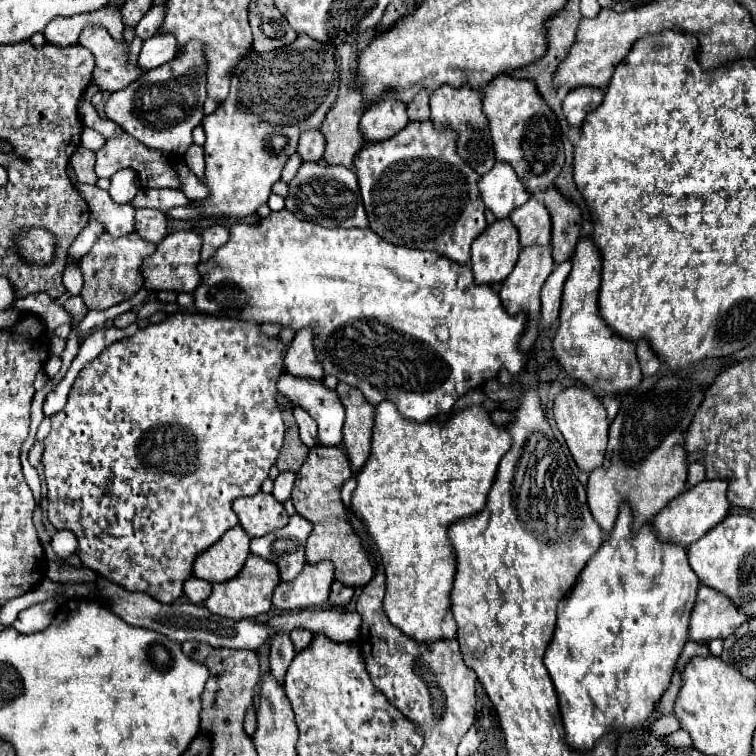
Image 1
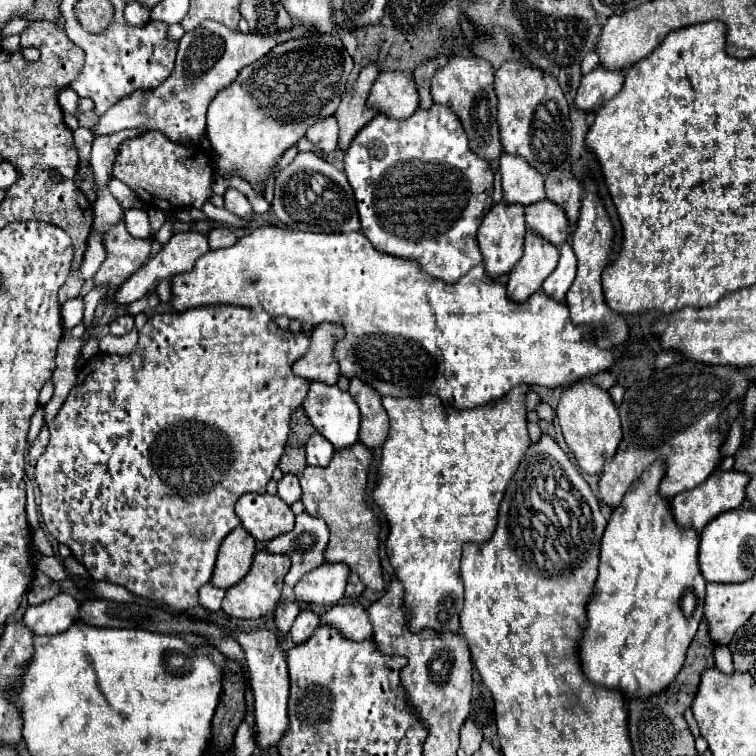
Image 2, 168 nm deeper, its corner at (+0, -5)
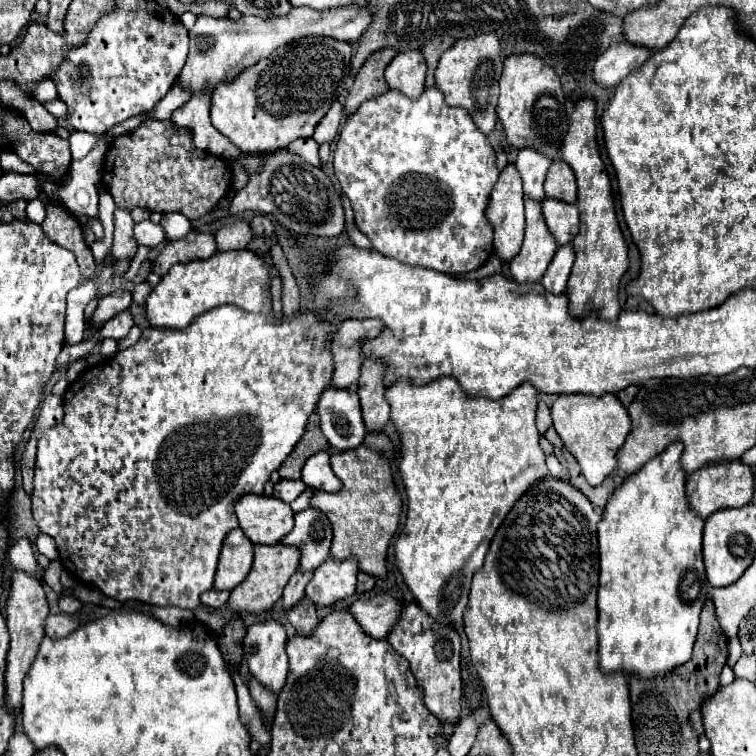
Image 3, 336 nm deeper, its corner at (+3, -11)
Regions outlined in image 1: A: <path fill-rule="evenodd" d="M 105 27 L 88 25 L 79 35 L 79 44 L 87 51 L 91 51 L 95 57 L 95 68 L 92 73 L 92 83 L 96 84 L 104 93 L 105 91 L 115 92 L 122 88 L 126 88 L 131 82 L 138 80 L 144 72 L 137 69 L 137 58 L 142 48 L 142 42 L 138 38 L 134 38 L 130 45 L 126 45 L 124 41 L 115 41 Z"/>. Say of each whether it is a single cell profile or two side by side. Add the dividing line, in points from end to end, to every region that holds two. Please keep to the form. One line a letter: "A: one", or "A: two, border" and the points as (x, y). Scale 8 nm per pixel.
A: one

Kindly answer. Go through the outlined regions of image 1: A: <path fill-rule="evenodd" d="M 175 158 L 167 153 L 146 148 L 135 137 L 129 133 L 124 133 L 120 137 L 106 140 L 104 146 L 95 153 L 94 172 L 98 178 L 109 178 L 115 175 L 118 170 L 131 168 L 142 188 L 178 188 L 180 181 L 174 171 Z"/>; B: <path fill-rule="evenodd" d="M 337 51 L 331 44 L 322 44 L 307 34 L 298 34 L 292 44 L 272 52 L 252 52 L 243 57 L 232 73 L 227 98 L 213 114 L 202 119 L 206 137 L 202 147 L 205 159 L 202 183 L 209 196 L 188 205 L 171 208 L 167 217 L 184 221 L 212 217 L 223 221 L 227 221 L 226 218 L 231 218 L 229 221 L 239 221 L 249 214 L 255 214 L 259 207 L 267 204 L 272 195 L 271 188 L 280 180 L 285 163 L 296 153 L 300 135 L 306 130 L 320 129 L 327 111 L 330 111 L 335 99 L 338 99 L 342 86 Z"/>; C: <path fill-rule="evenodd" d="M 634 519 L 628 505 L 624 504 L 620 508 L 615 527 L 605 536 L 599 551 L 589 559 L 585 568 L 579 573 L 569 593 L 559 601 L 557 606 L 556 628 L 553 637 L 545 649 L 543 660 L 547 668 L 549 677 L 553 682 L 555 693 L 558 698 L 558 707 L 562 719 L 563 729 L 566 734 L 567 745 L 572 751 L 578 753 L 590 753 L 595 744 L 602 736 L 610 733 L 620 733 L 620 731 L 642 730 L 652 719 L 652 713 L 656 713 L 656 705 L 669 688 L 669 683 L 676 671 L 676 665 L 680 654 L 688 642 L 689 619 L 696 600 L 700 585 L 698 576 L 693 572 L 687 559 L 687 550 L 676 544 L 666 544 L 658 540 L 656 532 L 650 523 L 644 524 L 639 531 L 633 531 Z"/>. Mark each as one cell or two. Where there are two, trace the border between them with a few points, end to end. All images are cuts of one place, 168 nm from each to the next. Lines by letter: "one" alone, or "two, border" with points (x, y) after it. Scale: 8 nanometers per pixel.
A: one
B: one
C: one

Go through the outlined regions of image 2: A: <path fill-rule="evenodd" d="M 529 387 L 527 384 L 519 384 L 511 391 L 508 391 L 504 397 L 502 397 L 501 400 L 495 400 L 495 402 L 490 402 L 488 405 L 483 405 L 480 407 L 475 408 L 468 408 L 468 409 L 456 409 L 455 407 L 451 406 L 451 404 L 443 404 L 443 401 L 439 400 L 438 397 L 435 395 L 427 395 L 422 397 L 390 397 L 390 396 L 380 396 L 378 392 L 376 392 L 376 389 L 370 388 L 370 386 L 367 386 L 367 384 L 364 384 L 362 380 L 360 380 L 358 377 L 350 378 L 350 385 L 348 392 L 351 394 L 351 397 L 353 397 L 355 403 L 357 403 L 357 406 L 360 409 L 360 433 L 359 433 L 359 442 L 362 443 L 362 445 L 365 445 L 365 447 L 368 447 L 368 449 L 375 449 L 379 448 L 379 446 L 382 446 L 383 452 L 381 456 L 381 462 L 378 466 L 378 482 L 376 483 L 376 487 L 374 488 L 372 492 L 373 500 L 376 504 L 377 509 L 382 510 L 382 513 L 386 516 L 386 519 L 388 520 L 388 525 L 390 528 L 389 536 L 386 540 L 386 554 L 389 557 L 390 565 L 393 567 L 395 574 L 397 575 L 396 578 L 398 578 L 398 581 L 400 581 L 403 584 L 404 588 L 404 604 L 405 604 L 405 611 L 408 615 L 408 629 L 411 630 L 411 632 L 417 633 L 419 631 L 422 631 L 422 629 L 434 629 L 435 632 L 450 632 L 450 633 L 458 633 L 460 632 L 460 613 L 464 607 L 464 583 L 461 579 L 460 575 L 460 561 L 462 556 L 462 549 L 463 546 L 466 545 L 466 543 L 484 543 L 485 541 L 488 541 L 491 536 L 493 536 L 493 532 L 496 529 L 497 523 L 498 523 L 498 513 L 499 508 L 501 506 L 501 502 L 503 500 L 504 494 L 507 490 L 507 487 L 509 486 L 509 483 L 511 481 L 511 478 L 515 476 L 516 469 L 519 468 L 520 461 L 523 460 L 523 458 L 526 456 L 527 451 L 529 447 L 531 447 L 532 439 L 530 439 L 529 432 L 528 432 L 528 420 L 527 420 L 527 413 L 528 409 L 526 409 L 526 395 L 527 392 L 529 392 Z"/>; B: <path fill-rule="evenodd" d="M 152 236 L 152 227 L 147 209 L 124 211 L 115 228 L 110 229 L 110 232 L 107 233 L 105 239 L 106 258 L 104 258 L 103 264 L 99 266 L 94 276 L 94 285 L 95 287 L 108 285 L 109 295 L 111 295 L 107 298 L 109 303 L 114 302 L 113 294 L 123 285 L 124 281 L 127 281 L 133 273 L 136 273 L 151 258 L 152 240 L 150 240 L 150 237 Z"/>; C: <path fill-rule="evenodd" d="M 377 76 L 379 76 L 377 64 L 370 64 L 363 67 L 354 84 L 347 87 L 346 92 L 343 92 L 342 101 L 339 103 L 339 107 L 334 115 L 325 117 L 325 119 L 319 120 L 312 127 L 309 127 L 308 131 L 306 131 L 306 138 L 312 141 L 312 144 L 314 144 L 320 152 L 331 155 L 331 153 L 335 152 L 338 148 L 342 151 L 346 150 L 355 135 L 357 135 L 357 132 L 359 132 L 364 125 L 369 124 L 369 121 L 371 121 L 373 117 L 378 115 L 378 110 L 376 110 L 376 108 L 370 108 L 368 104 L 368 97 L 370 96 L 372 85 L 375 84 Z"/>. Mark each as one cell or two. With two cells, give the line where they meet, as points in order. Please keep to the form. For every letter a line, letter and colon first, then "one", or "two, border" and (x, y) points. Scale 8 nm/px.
A: two, border (383, 397), (381, 403), (388, 417), (389, 425), (387, 436), (382, 445)
B: two, border (123, 215), (125, 226), (133, 236), (149, 239)
C: two, border (334, 115), (338, 126), (338, 147)

